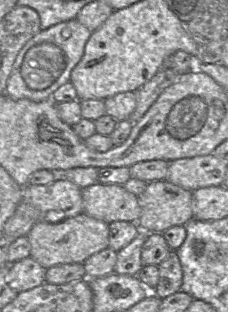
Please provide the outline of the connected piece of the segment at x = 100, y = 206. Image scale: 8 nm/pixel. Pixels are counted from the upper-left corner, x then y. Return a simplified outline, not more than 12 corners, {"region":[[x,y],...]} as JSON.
{"region":[[123,185],[82,189],[84,213],[137,223],[138,197]]}

